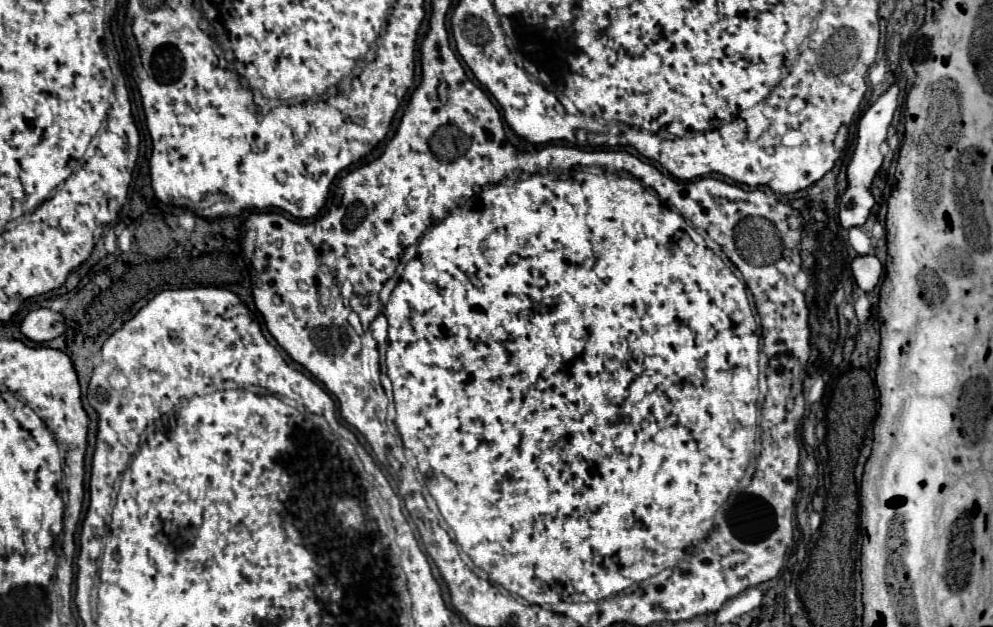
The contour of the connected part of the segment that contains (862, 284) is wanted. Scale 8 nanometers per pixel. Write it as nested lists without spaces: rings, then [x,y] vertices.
[[[867,254],[867,256],[857,256],[851,262],[851,270],[853,270],[857,286],[865,292],[871,292],[883,274],[883,264],[879,262],[877,256]]]

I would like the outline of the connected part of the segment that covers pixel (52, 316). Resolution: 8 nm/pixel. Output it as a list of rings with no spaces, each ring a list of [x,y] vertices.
[[[37,308],[21,322],[21,332],[33,342],[47,342],[65,332],[65,316],[49,308]]]

